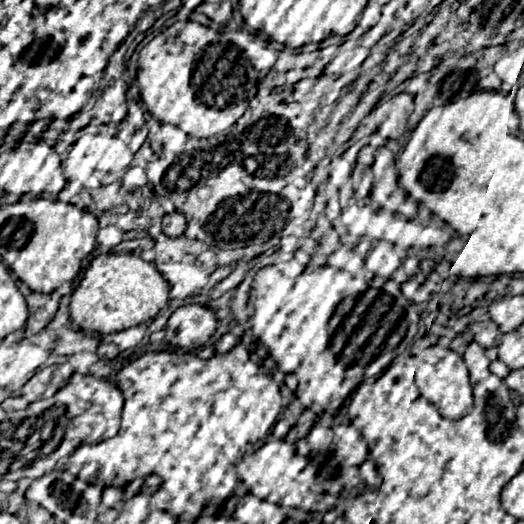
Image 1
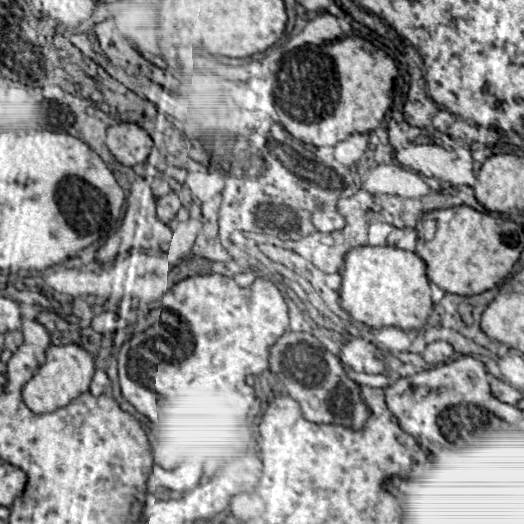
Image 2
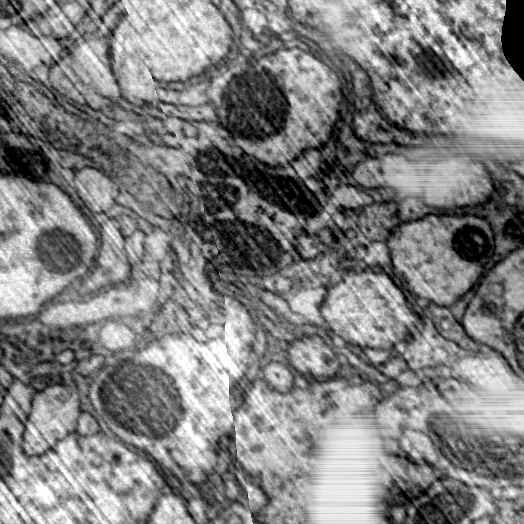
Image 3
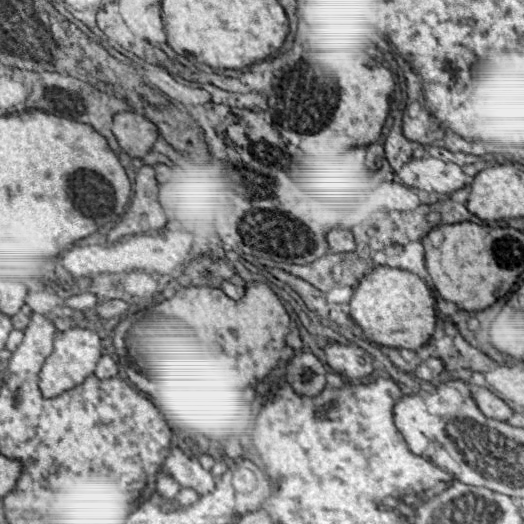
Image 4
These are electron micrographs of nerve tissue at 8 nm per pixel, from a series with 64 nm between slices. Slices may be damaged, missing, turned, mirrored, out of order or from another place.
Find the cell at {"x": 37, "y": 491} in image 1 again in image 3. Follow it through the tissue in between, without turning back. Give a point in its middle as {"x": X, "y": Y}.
{"x": 446, "y": 510}

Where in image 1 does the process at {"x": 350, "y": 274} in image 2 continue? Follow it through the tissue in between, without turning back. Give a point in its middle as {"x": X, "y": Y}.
{"x": 119, "y": 292}

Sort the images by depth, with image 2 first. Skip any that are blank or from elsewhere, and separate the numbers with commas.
2, 4, 3, 1

